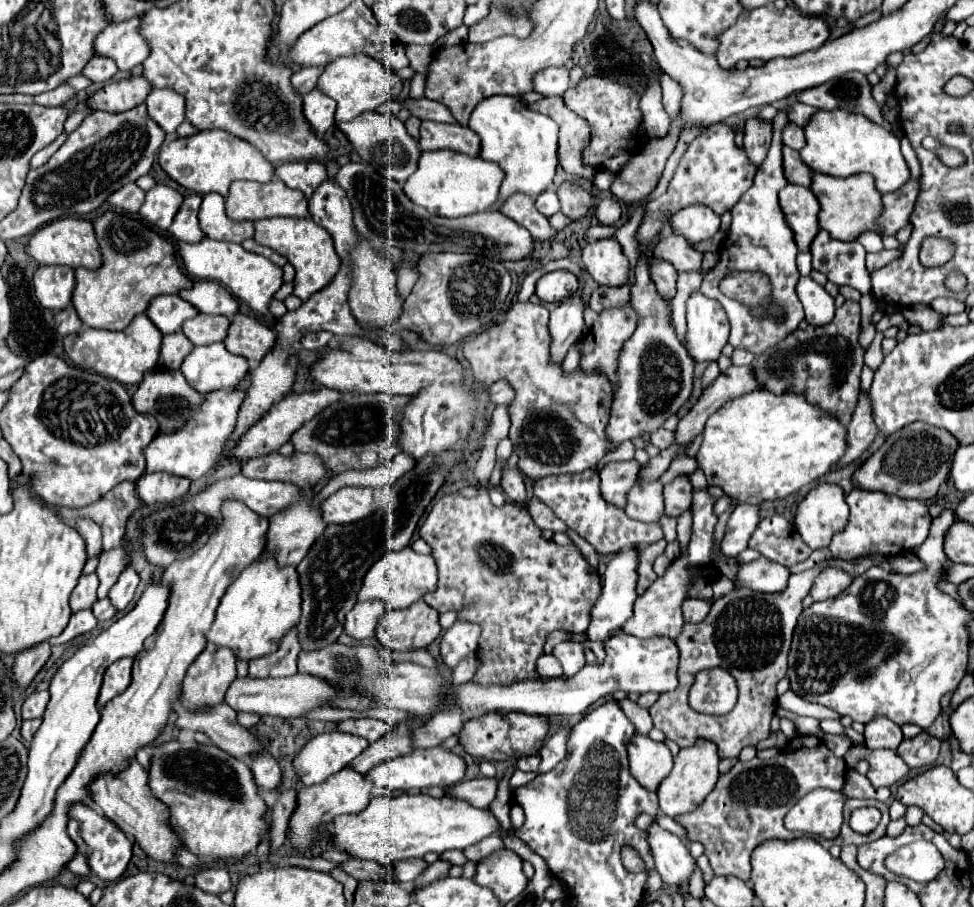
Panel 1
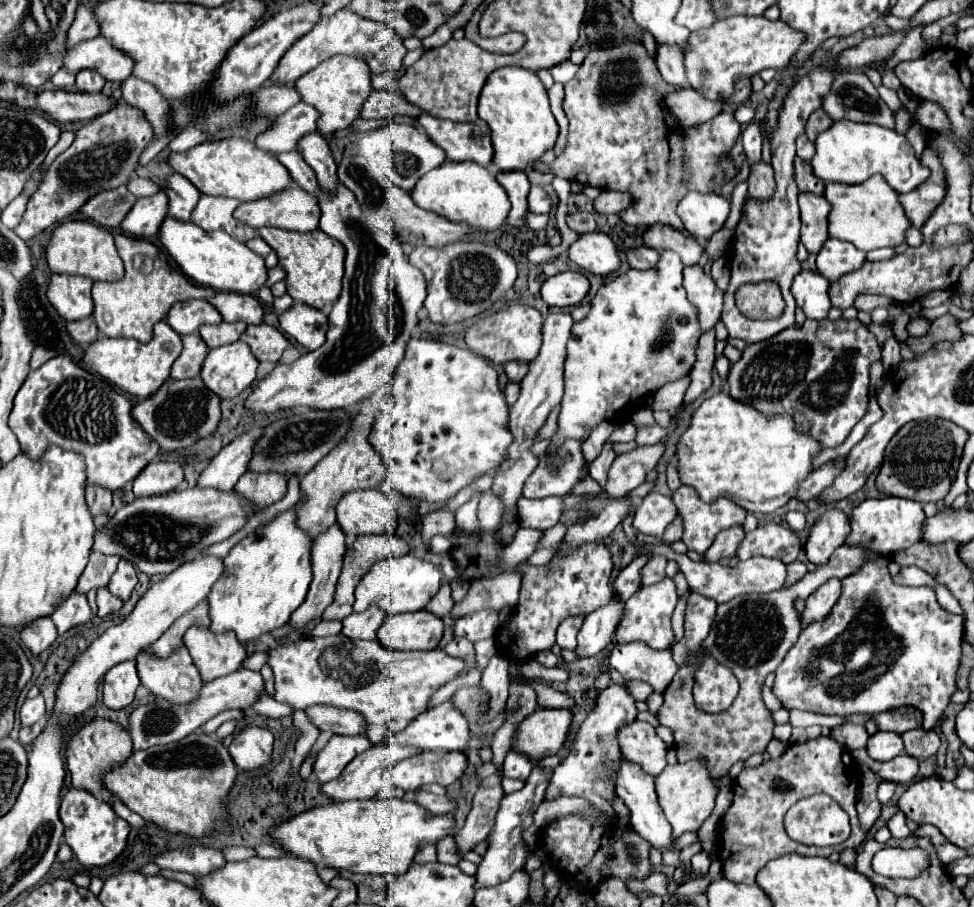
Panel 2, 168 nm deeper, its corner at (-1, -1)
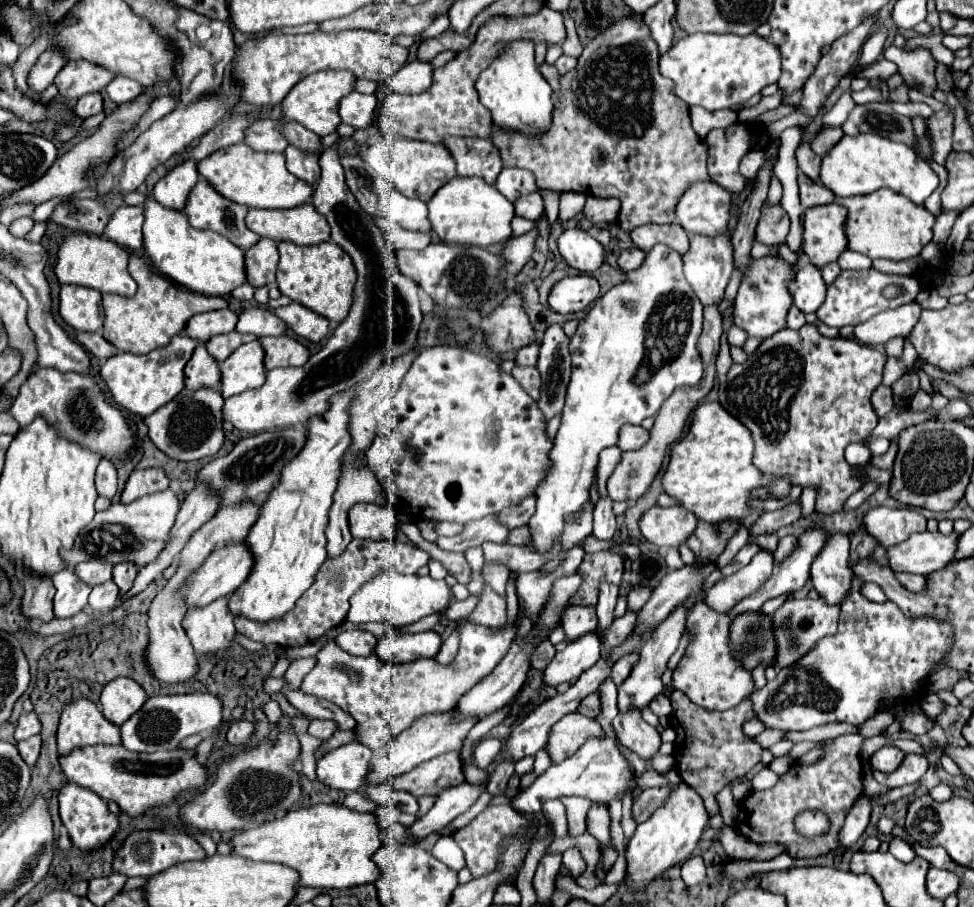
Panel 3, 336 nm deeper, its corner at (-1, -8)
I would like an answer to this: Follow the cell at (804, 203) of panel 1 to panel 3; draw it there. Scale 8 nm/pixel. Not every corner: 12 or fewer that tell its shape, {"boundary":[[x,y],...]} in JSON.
{"boundary":[[805,210],[803,252],[817,268],[847,250],[847,210]]}

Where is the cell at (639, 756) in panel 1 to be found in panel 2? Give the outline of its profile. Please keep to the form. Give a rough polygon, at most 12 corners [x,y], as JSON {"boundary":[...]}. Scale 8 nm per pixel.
{"boundary":[[649,723],[619,729],[623,757],[657,777],[667,745]]}

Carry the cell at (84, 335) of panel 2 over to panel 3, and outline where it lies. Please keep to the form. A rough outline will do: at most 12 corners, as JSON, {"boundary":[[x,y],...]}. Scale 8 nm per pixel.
{"boundary":[[77,332],[77,342],[107,360],[119,350],[99,332]]}

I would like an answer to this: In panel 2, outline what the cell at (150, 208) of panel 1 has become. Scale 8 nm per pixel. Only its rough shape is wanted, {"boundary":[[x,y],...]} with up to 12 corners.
{"boundary":[[159,191],[141,197],[121,223],[125,235],[157,237],[169,211]]}

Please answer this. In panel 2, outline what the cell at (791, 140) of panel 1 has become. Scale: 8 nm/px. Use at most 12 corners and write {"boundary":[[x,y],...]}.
{"boundary":[[807,135],[797,137],[797,155],[811,161],[815,145]]}

